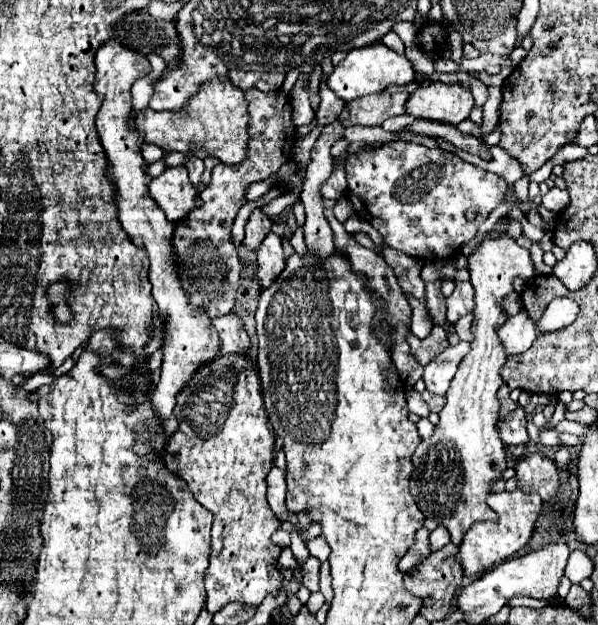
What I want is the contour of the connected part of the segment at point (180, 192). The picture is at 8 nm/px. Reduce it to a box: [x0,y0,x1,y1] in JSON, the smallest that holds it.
[149,165,197,223]

